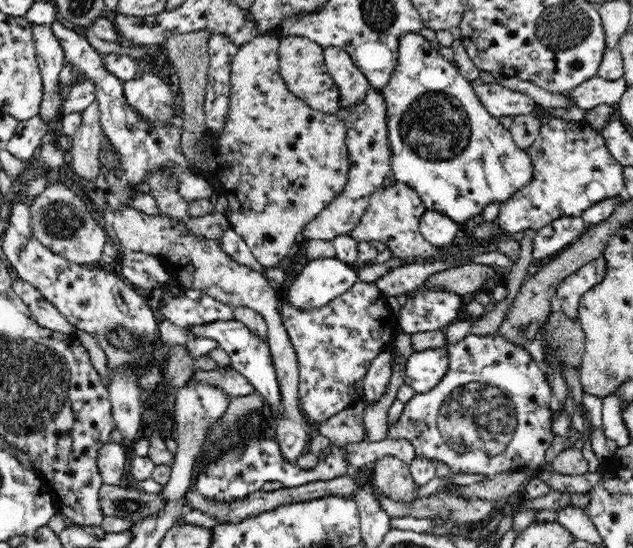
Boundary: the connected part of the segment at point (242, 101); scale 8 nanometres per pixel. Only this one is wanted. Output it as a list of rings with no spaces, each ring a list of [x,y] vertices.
[[[275,34],[258,35],[257,37],[253,37],[249,43],[245,43],[240,47],[232,64],[232,93],[225,129],[223,129],[223,133],[219,137],[216,137],[210,130],[205,133],[203,142],[207,144],[211,155],[207,170],[205,173],[198,173],[197,170],[192,169],[195,173],[205,177],[209,184],[213,186],[213,191],[225,196],[229,200],[229,215],[227,215],[227,219],[231,224],[231,228],[241,235],[255,259],[257,259],[264,269],[280,267],[282,265],[283,259],[287,257],[289,251],[291,251],[291,247],[295,245],[293,243],[295,243],[297,233],[301,233],[327,205],[331,205],[337,199],[337,195],[341,191],[345,191],[345,187],[349,183],[350,168],[352,167],[352,162],[349,160],[349,155],[347,154],[346,129],[343,120],[335,114],[323,113],[317,109],[312,109],[303,99],[300,99],[289,90],[285,79],[283,79],[280,73],[279,49],[280,38]]]

